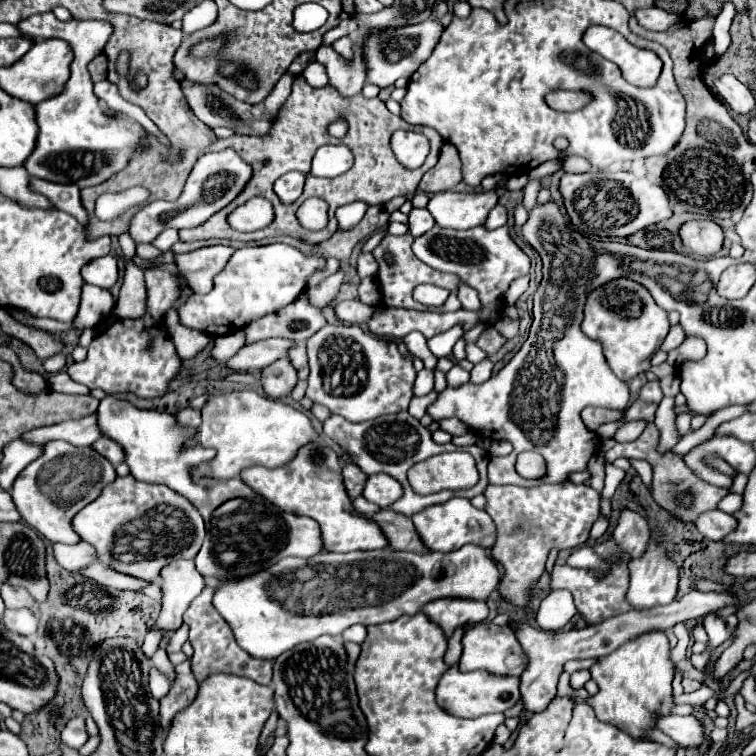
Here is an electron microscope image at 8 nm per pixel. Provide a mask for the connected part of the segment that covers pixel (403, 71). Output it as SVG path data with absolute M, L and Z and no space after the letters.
M425 20L423 24L391 28L367 36L367 40L363 40L363 60L367 60L367 82L379 88L387 88L393 86L399 78L409 78L431 56L441 32L443 26L437 20Z

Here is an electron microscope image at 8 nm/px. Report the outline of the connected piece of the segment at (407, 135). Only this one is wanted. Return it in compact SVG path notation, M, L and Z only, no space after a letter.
M397 130L390 140L395 157L405 168L419 168L429 154L429 140L411 130Z

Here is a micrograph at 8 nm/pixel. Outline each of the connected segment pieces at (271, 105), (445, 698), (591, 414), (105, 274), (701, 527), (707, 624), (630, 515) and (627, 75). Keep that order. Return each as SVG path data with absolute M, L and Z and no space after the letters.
M285 74L275 90L269 94L269 98L259 104L259 106L251 106L251 104L245 104L245 102L239 102L235 100L231 94L219 90L215 84L211 86L203 86L203 84L195 84L195 82L189 82L189 80L183 80L181 88L183 88L183 94L191 106L191 110L195 112L195 116L199 120L203 120L209 128L217 128L217 126L225 126L225 128L233 128L237 130L235 134L247 134L247 136L261 136L261 134L267 134L271 124L275 122L277 114L279 114L279 108L287 102L289 94L291 94L291 84L293 84L295 76L293 74Z
M453 664L437 686L437 704L451 716L459 718L477 718L483 714L493 712L505 712L513 708L513 704L519 700L519 678L513 676L493 676L489 672L459 672L459 666Z
M585 408L581 412L581 418L583 422L591 428L591 430L597 430L601 424L605 422L615 422L623 416L623 412L613 412L613 410L597 410L597 408Z
M113 256L95 258L81 268L83 280L87 284L95 284L99 288L111 288L117 282L117 260Z
M711 510L705 512L703 516L699 516L699 520L693 522L697 526L697 530L709 538L709 540L721 540L723 536L727 536L729 532L735 530L735 518L731 514L719 512L719 510Z
M715 614L705 616L703 628L705 628L707 634L709 634L709 648L715 648L715 646L723 644L723 642L731 636L731 630L727 628L725 620L719 618L719 616L715 616Z
M625 508L619 514L619 522L613 530L613 538L625 552L631 554L631 558L639 558L647 548L649 524L641 514Z
M603 26L585 30L583 42L591 52L597 52L603 58L615 62L627 82L641 88L651 88L657 84L661 64L655 52L641 50L629 44L619 32Z

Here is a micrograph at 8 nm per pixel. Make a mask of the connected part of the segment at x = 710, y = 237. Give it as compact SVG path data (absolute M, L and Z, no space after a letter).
M693 220L681 226L679 236L697 256L713 256L723 246L723 228L713 220Z

